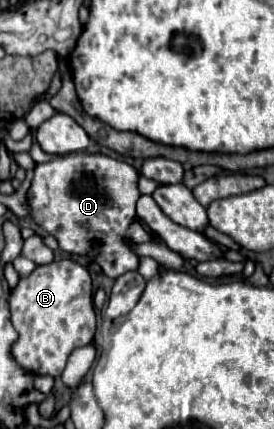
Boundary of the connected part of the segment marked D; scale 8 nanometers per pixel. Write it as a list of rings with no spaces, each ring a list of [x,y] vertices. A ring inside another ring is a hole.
[[[77,151],[71,155],[55,157],[47,163],[39,163],[35,167],[35,175],[33,175],[31,187],[27,191],[29,215],[41,229],[45,229],[49,235],[53,235],[57,239],[57,243],[63,251],[73,253],[73,255],[87,255],[89,259],[99,263],[103,275],[117,279],[119,275],[123,275],[127,271],[135,271],[139,267],[141,257],[131,249],[131,245],[139,245],[139,243],[147,243],[147,241],[161,243],[161,239],[157,235],[145,231],[141,221],[135,219],[137,217],[135,205],[137,205],[137,199],[141,197],[137,181],[139,181],[139,171],[135,167],[127,165],[125,161],[117,161],[113,157],[101,155],[101,153]]]

